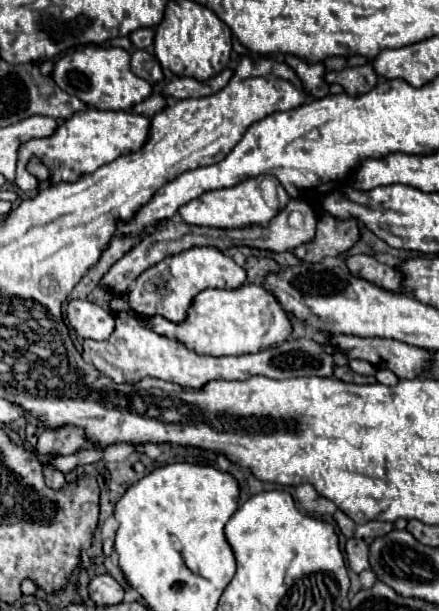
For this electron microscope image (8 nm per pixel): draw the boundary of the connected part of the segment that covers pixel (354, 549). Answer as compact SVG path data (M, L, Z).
M348 539L346 557L348 557L348 565L352 571L362 573L370 569L370 545L364 539Z

